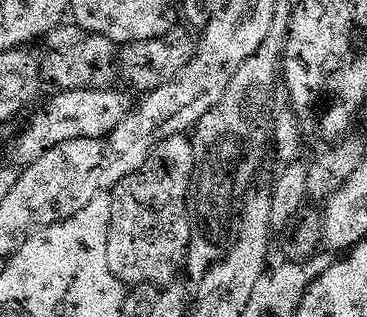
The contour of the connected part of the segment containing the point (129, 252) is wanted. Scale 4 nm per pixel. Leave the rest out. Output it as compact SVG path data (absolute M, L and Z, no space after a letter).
M177 133L159 141L149 153L144 163L136 171L124 175L109 190L110 226L106 232L106 254L108 255L108 271L116 275L126 287L165 286L175 280L174 272L184 265L190 224L186 214L186 192L190 186L192 175L192 147L186 133Z

